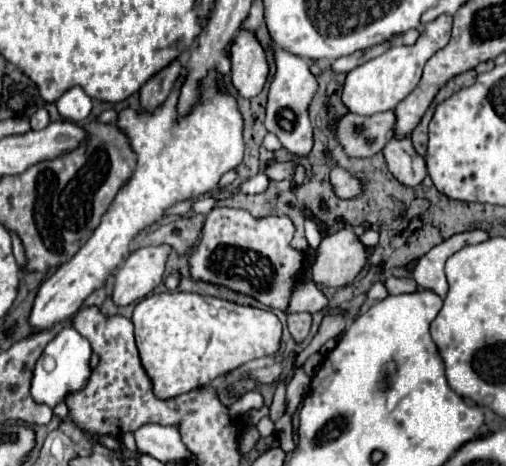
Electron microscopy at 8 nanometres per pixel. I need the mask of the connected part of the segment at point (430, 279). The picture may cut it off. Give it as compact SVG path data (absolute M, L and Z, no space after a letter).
M472 230L472 232L462 232L462 234L454 234L452 238L444 240L442 244L434 246L426 256L422 256L412 274L416 278L416 282L426 288L426 290L432 290L436 292L438 296L446 296L448 292L448 286L446 286L446 274L444 274L444 264L446 264L446 258L456 254L458 250L462 250L464 246L468 244L478 244L478 242L484 242L488 240L490 236L484 232L484 230Z

